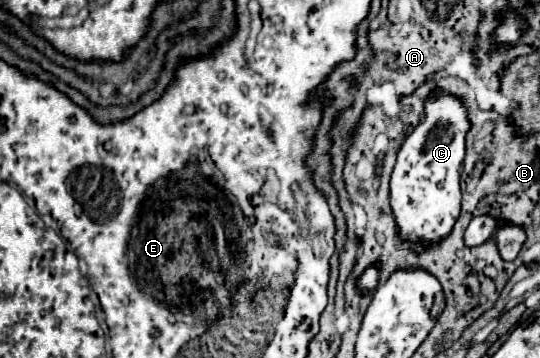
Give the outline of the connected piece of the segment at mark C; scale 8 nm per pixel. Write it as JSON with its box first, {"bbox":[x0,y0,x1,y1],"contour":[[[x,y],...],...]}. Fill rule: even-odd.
{"bbox":[389,86,471,254],"contour":[[[435,86],[425,100],[423,120],[405,138],[397,154],[397,164],[389,182],[389,204],[397,224],[397,238],[409,242],[415,254],[443,242],[461,214],[461,166],[469,130],[471,122],[465,100],[455,94],[445,94]]]}

